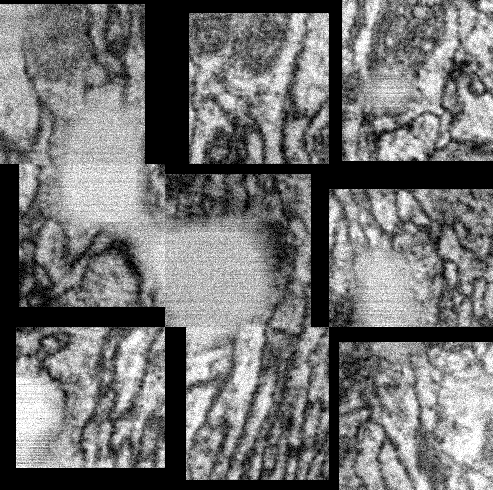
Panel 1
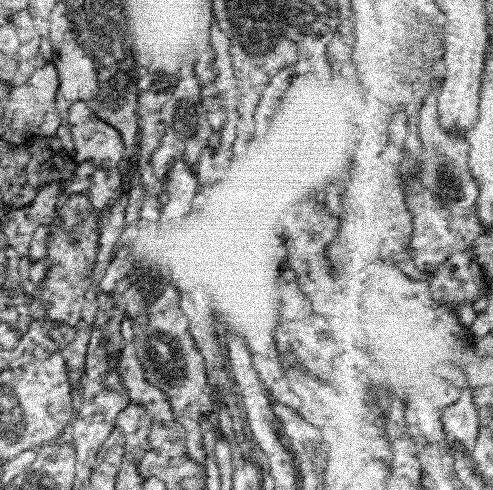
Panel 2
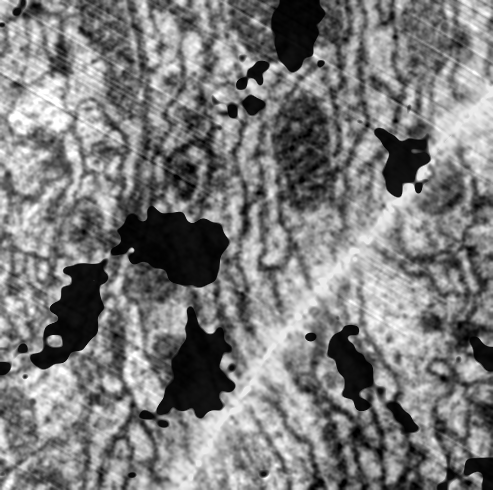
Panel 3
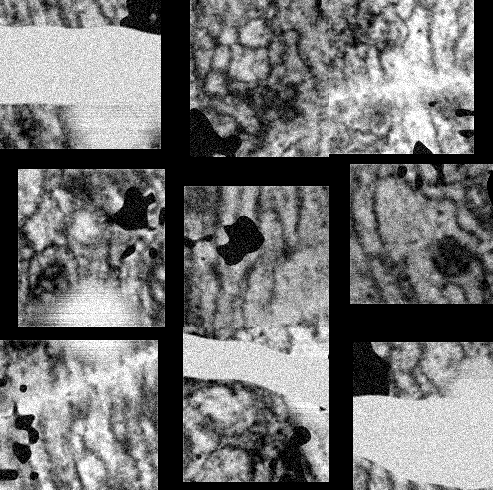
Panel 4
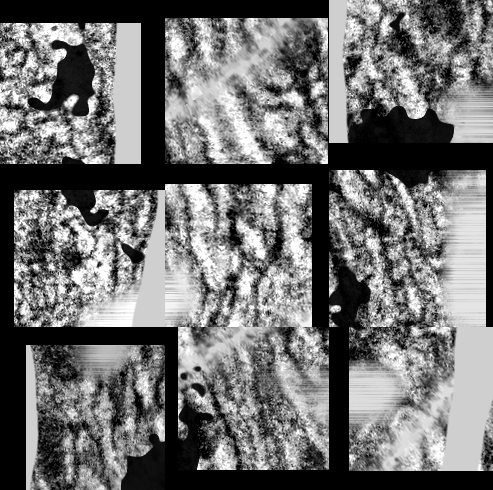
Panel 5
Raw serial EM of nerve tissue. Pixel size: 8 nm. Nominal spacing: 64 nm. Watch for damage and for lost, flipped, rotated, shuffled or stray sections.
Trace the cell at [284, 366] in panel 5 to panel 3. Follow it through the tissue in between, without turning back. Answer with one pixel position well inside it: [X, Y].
[296, 456]

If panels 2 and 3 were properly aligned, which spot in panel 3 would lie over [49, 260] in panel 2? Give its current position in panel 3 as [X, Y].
[56, 260]

